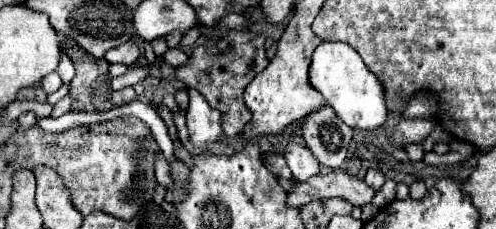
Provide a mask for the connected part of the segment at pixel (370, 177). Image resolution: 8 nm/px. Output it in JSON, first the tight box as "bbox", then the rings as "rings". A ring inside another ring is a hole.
{"bbox":[365,169,385,191],"rings":[[[369,169],[367,175],[365,175],[365,181],[367,181],[369,187],[373,187],[375,191],[379,191],[381,185],[385,183],[385,175],[379,169]]]}

